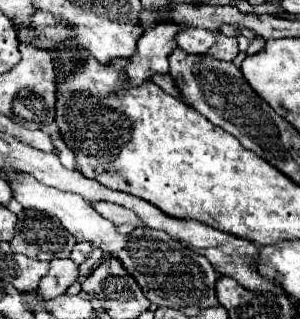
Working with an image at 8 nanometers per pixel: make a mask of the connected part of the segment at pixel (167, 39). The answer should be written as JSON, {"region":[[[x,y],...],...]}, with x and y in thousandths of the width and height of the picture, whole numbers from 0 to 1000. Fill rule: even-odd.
{"region":[[[520,63],[520,75],[487,94],[460,125],[460,169],[433,182],[427,207],[413,213],[413,238],[427,245],[427,270],[473,270],[480,251],[507,251],[513,232],[560,232],[560,169],[587,150],[587,100],[600,100],[600,75],[573,75],[573,63]]]}

